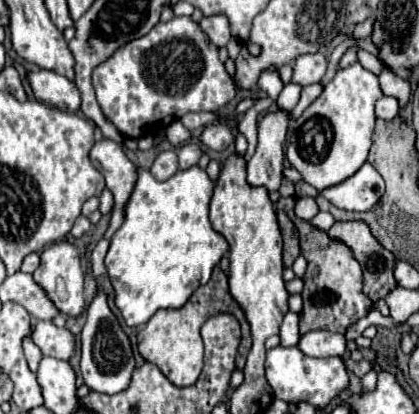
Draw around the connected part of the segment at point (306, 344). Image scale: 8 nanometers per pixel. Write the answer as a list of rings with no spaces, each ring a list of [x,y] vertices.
[[[325,329],[309,331],[301,337],[299,349],[309,357],[343,357],[347,349],[347,339],[341,333],[329,333]]]

